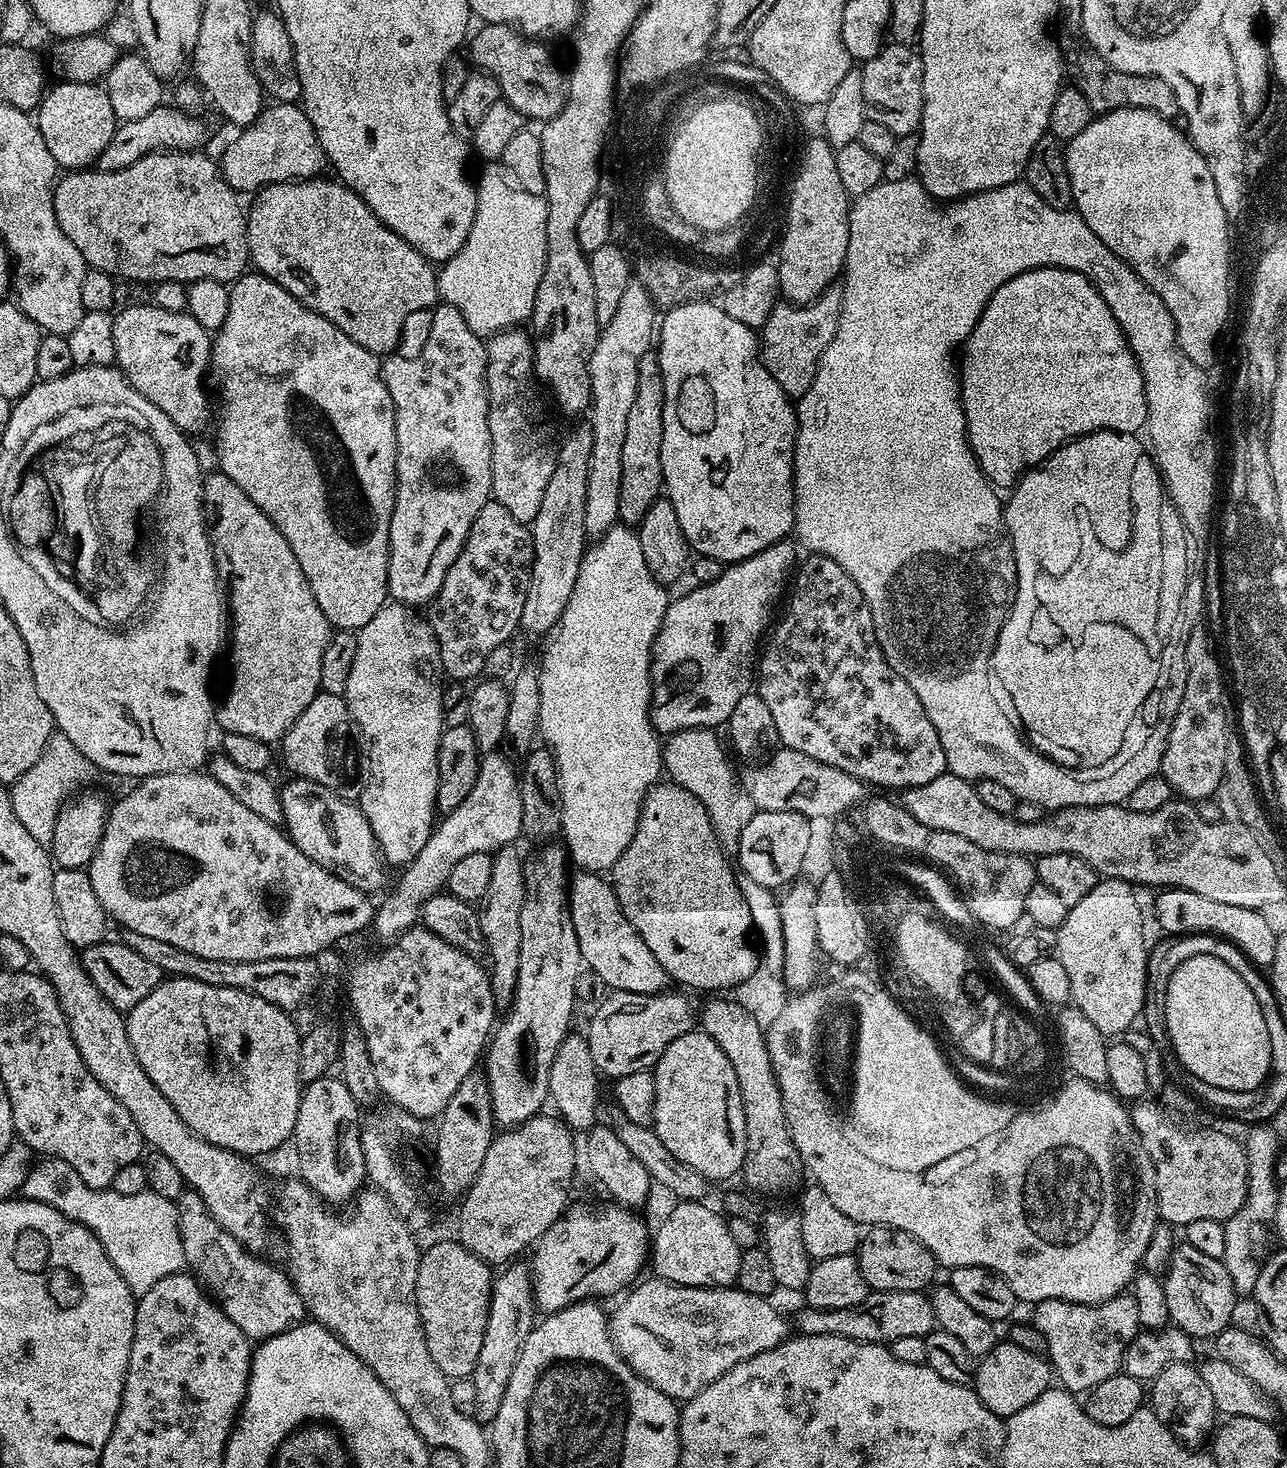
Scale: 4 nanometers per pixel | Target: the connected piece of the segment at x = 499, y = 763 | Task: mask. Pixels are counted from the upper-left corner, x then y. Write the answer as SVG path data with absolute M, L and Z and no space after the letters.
M497 750L487 753L481 759L478 779L474 781L470 794L466 794L462 806L447 813L443 817L444 821L441 819L433 827L426 846L418 850L410 863L403 865L401 872L404 873L401 874L396 889L394 884L391 891L383 897L385 900L375 905L370 928L371 931L376 931L378 939L384 940L383 942L397 940L403 932L413 927L421 919L425 902L447 885L450 870L454 870L461 858L479 852L492 854L496 849L515 845L521 839L520 777L517 765L512 765L502 753L503 751Z

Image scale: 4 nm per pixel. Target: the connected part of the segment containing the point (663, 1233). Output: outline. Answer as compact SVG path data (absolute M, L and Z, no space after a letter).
M699 1200L674 1203L650 1240L650 1268L661 1280L695 1288L731 1288L738 1278L741 1248L730 1238L727 1219Z

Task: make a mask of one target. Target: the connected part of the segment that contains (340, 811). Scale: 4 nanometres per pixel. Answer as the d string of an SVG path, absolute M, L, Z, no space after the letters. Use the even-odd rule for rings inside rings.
M289 779L288 785L280 788L280 801L284 815L286 835L318 866L330 870L359 892L383 893L389 887L389 865L380 855L374 832L359 803L343 800L333 789L313 780ZM388 884L388 885L387 885ZM385 887L385 888L384 888ZM384 888L384 889L383 889Z

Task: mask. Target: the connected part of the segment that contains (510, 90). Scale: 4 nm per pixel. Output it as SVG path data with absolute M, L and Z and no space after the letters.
M508 24L480 26L480 29L475 32L476 29L471 33L466 44L466 49L468 48L468 52L466 51L467 59L479 71L486 72L495 78L500 87L503 103L509 104L514 110L518 110L520 115L529 121L540 120L539 122L551 120L552 117L557 116L564 109L566 103L566 76L565 73L560 73L560 68L556 65L551 50L544 45L544 42L526 36L522 32L517 32Z

